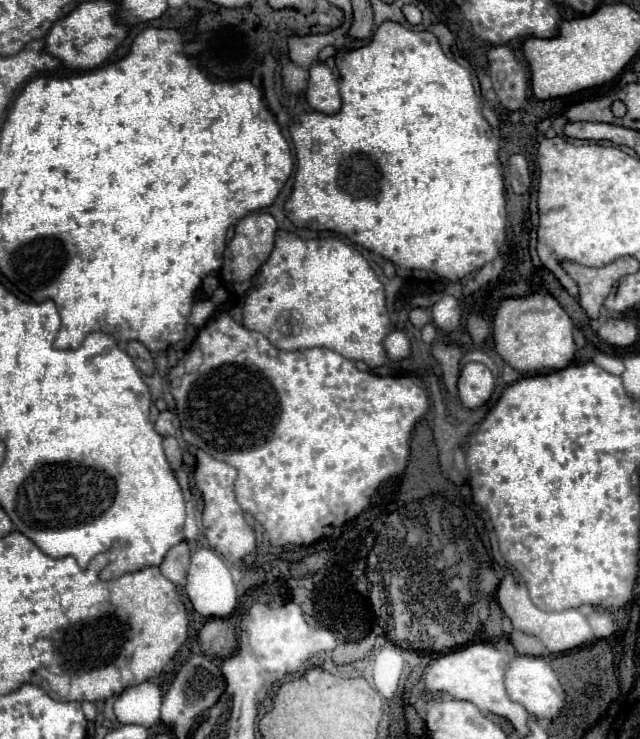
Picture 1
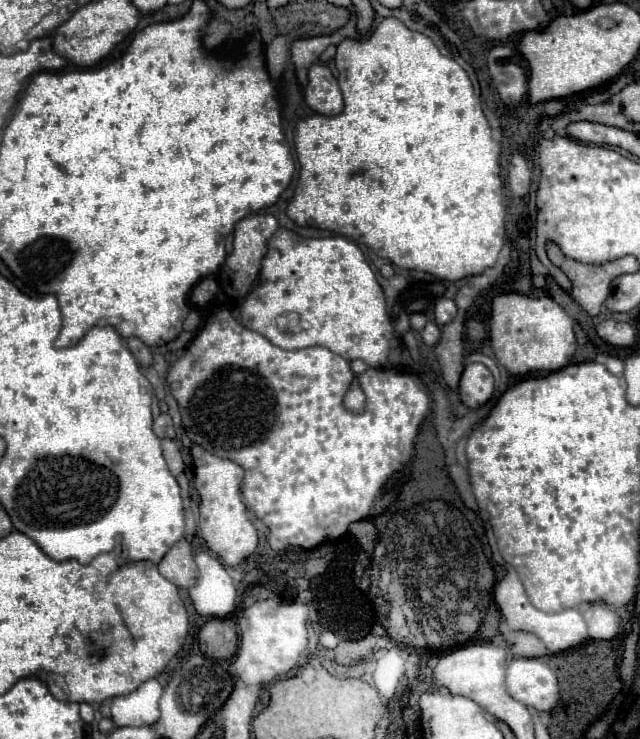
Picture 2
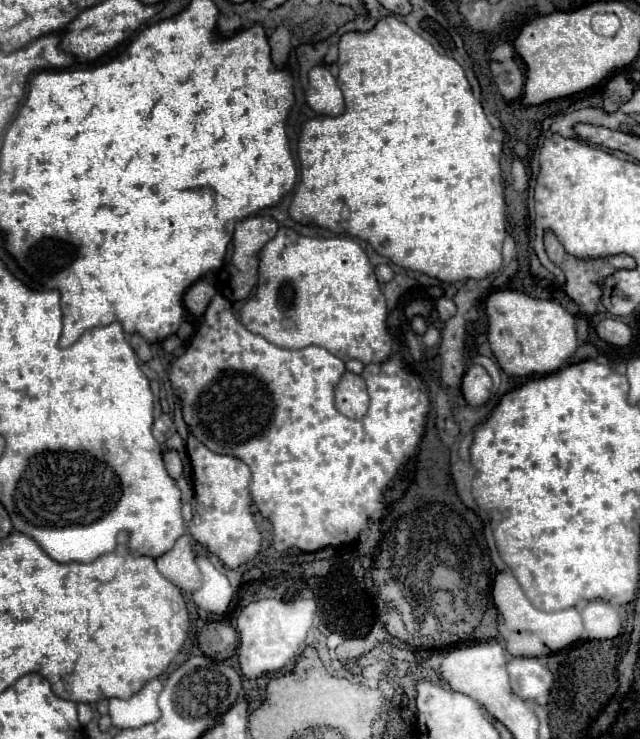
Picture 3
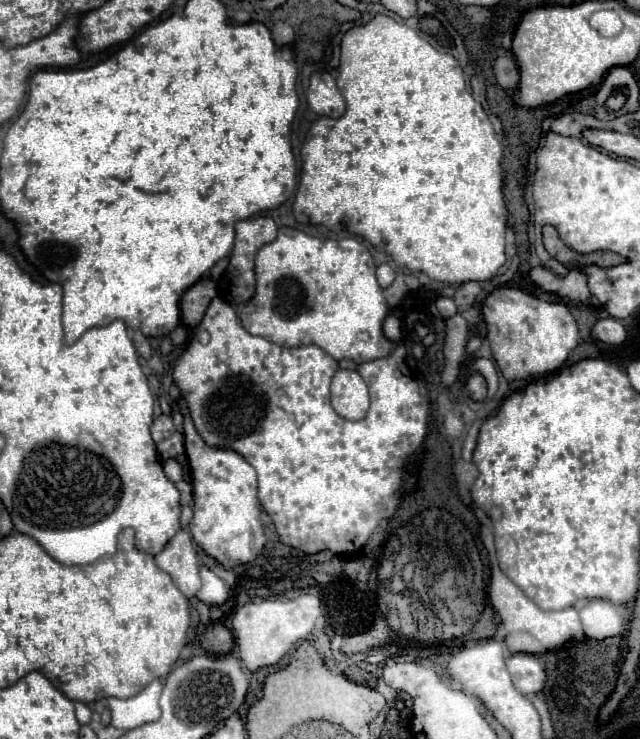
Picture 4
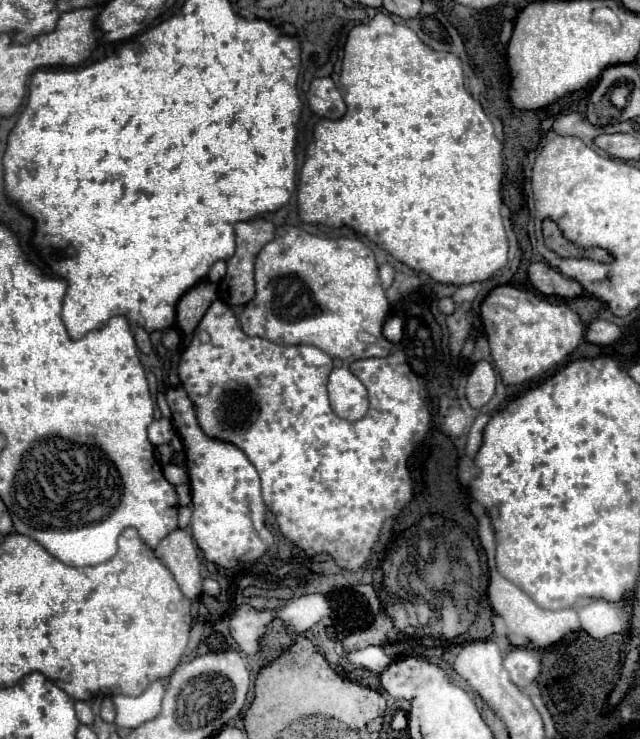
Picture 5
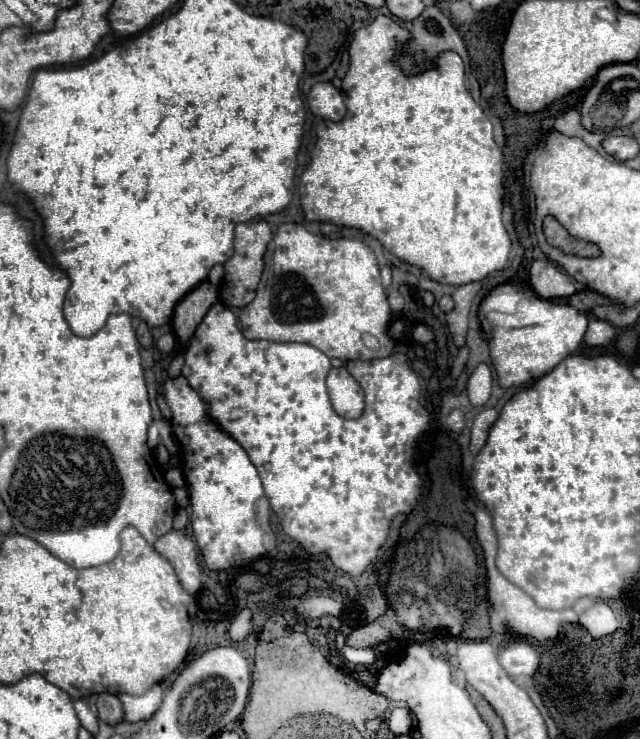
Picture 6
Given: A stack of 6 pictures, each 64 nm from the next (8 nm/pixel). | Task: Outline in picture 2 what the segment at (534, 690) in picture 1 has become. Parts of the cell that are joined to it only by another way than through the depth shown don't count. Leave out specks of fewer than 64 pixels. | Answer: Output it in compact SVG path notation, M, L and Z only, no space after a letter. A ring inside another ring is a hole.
M514 658L506 670L506 690L536 712L550 712L560 700L556 674L542 658Z

